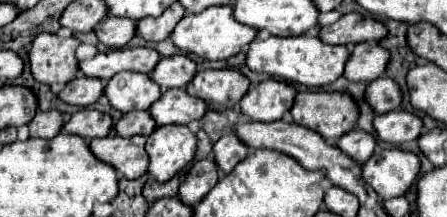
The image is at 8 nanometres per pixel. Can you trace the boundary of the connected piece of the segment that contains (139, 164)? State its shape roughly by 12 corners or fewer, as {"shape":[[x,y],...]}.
{"shape":[[108,134],[90,142],[96,158],[126,178],[148,172],[144,136]]}

